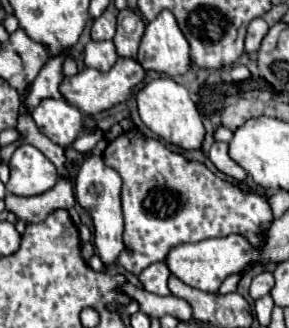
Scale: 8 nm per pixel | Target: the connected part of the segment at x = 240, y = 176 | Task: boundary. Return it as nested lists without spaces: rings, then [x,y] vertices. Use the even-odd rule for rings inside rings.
[[[213,142],[211,150],[209,150],[209,160],[217,166],[217,170],[221,170],[223,174],[227,174],[233,180],[245,180],[247,172],[229,158],[227,154],[227,142]]]

